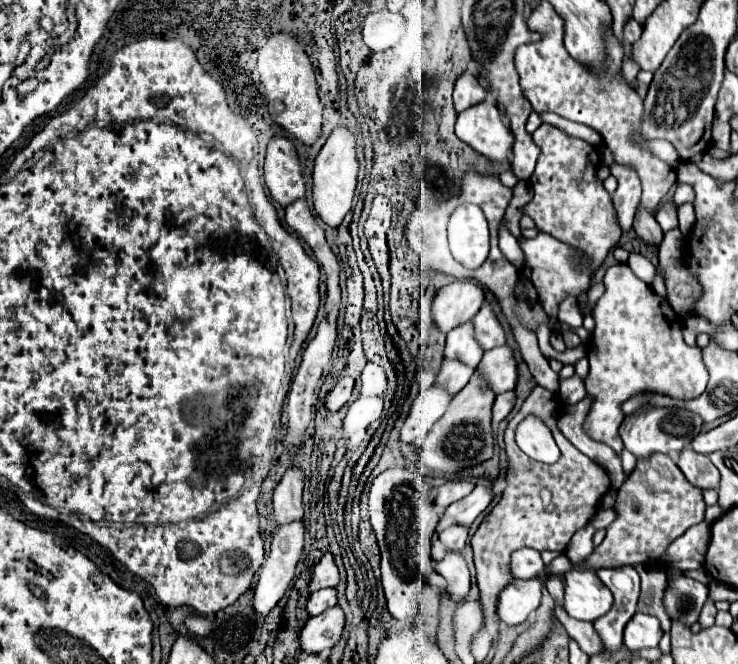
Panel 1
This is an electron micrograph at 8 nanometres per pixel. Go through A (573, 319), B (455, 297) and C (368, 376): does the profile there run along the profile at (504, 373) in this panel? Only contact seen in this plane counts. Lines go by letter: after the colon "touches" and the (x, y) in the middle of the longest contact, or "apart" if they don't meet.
A: apart
B: apart
C: apart

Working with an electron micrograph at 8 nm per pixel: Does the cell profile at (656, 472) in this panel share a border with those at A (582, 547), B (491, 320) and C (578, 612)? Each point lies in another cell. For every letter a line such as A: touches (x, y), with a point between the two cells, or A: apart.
A: touches (585, 558)
B: apart
C: touches (584, 570)

